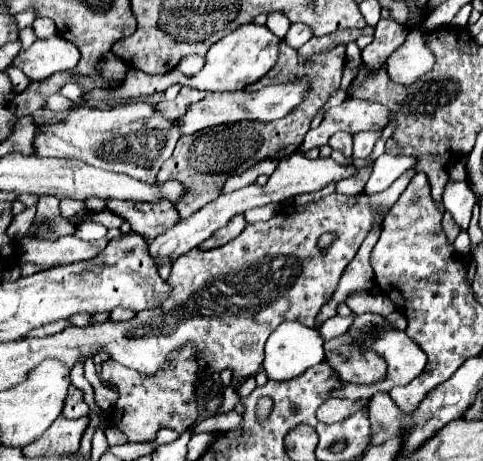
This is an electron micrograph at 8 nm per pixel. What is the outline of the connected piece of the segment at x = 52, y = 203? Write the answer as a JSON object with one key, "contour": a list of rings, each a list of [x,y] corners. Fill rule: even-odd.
{"contour":[[[41,195],[39,205],[37,205],[37,219],[35,219],[35,225],[31,227],[29,233],[33,233],[35,227],[39,223],[43,223],[43,219],[49,219],[55,215],[59,215],[59,199],[55,195]]]}

